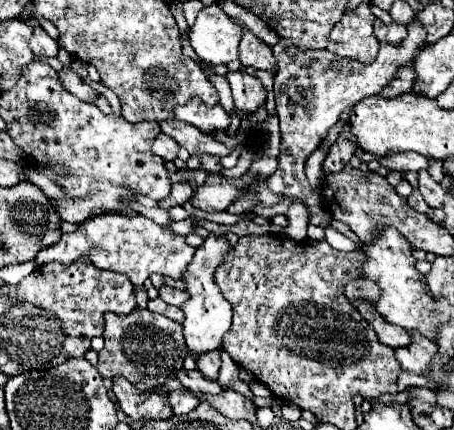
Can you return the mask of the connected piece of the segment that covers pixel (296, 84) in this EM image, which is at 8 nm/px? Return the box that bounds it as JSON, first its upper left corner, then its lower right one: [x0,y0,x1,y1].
[267,20,425,215]

